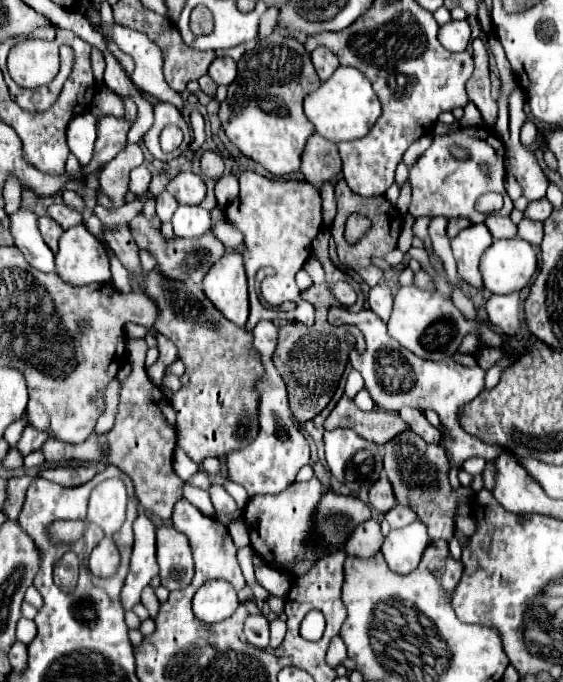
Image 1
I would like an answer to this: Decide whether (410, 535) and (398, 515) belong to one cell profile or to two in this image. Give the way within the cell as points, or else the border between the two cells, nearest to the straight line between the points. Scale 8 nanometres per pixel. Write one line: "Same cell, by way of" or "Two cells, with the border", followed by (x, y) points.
Two cells, with the border (391, 529), (404, 528), (405, 526), (411, 524), (411, 522), (414, 522), (418, 519)

